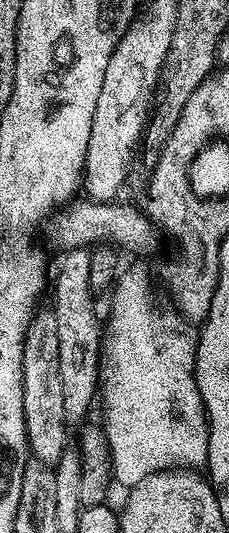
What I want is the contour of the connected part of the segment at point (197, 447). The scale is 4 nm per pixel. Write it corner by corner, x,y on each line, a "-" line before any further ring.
135,266
132,270
124,269
120,273
113,289
110,291
111,315
105,318
105,337
101,342
101,406
107,409
107,422
105,421
105,433
107,443
111,449
111,467
113,478
124,488
136,486
138,482
145,481
153,476
158,470
178,470
180,468
203,468
207,464
207,453
209,452
209,432
207,431
207,409
201,400
201,392
195,383
195,347
197,338
194,333
190,334
188,323
178,313
166,314
163,310
155,307
155,294
151,291
151,278

